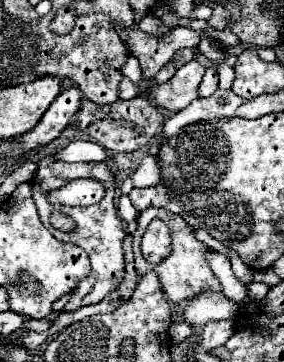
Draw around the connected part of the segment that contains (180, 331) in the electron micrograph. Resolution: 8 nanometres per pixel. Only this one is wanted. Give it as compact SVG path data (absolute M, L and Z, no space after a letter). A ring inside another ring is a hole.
M174 322L174 324L170 326L170 338L172 338L174 344L180 344L180 342L188 340L192 334L194 334L194 330L192 330L192 326L186 324L186 322Z

